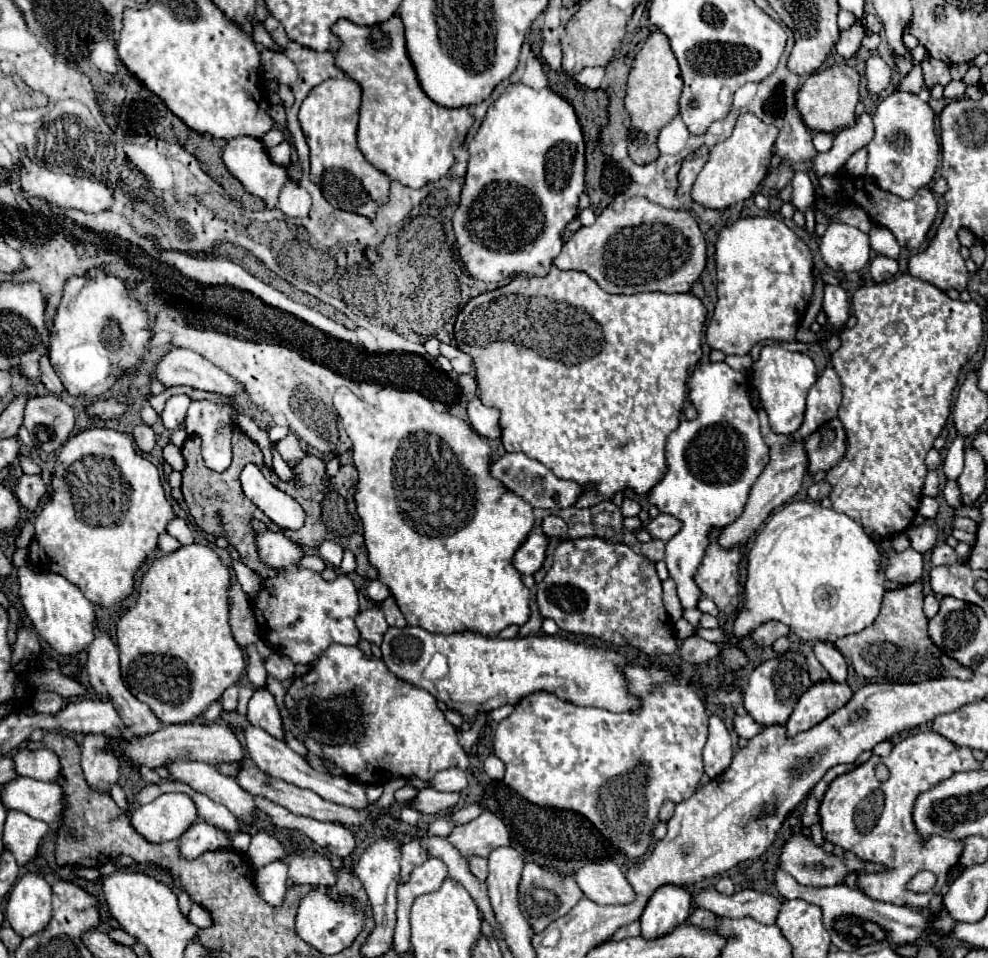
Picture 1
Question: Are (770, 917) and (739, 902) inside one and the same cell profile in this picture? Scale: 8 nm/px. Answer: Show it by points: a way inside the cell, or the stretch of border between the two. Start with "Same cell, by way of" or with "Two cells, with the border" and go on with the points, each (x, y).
Same cell, by way of (746, 908)

